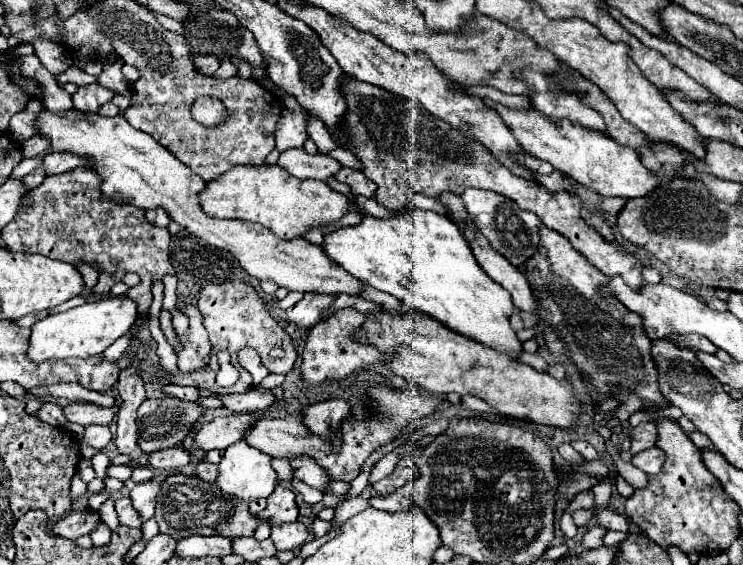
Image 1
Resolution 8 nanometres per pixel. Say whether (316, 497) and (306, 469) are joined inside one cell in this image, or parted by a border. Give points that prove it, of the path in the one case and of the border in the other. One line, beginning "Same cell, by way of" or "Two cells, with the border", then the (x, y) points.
Two cells, with the border (295, 478), (300, 479), (302, 483), (306, 483), (306, 485), (309, 485), (310, 487), (314, 487), (314, 489), (319, 489), (320, 491), (323, 491)

